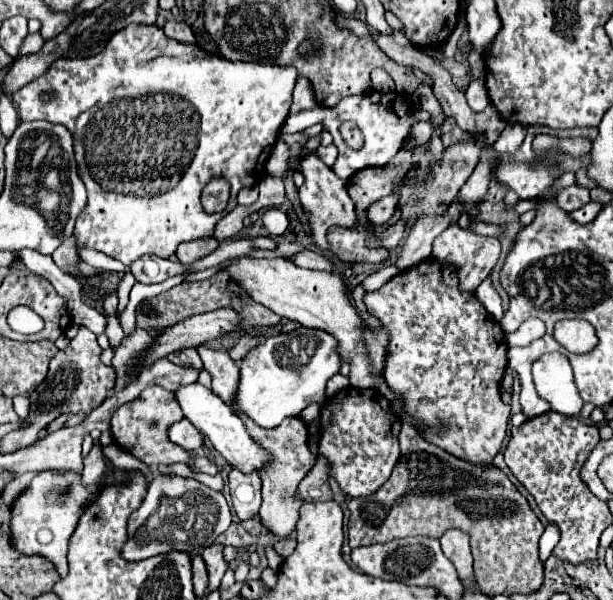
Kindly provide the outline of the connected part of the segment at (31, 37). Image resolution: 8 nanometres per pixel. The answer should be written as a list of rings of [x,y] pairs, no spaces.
[[[40,32],[28,34],[28,38],[26,38],[26,42],[22,44],[22,48],[20,48],[20,54],[18,54],[18,56],[26,56],[26,54],[34,54],[34,52],[38,52],[38,50],[40,50],[42,46],[44,46],[44,38],[40,36]]]

